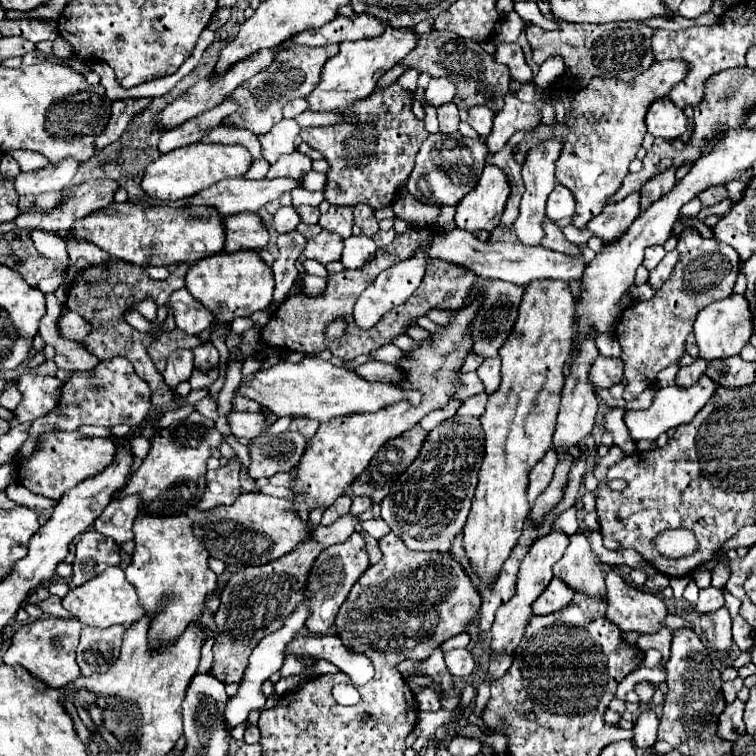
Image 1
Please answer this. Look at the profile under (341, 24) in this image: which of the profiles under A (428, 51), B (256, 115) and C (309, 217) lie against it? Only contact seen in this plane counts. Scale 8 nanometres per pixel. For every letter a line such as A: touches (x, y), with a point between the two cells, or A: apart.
A: apart
B: touches (313, 46)
C: apart

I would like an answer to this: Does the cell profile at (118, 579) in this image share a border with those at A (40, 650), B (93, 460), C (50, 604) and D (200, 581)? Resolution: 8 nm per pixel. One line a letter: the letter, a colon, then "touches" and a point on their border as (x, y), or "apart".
A: touches (77, 620)
B: apart
C: touches (65, 609)
D: touches (135, 592)

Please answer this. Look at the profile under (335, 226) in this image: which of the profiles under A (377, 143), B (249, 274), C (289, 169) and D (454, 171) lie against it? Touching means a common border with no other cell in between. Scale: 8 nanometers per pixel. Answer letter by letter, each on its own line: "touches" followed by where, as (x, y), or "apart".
A: touches (342, 205)
B: apart
C: apart
D: apart

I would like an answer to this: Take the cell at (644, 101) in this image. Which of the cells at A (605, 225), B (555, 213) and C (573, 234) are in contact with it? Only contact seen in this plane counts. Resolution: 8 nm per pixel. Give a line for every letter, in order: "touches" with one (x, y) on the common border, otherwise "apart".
A: touches (596, 215)
B: touches (572, 195)
C: touches (578, 228)

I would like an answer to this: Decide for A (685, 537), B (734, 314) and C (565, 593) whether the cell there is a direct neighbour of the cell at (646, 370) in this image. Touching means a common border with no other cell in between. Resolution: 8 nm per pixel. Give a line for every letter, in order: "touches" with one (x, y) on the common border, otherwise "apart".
A: apart
B: touches (705, 307)
C: apart

